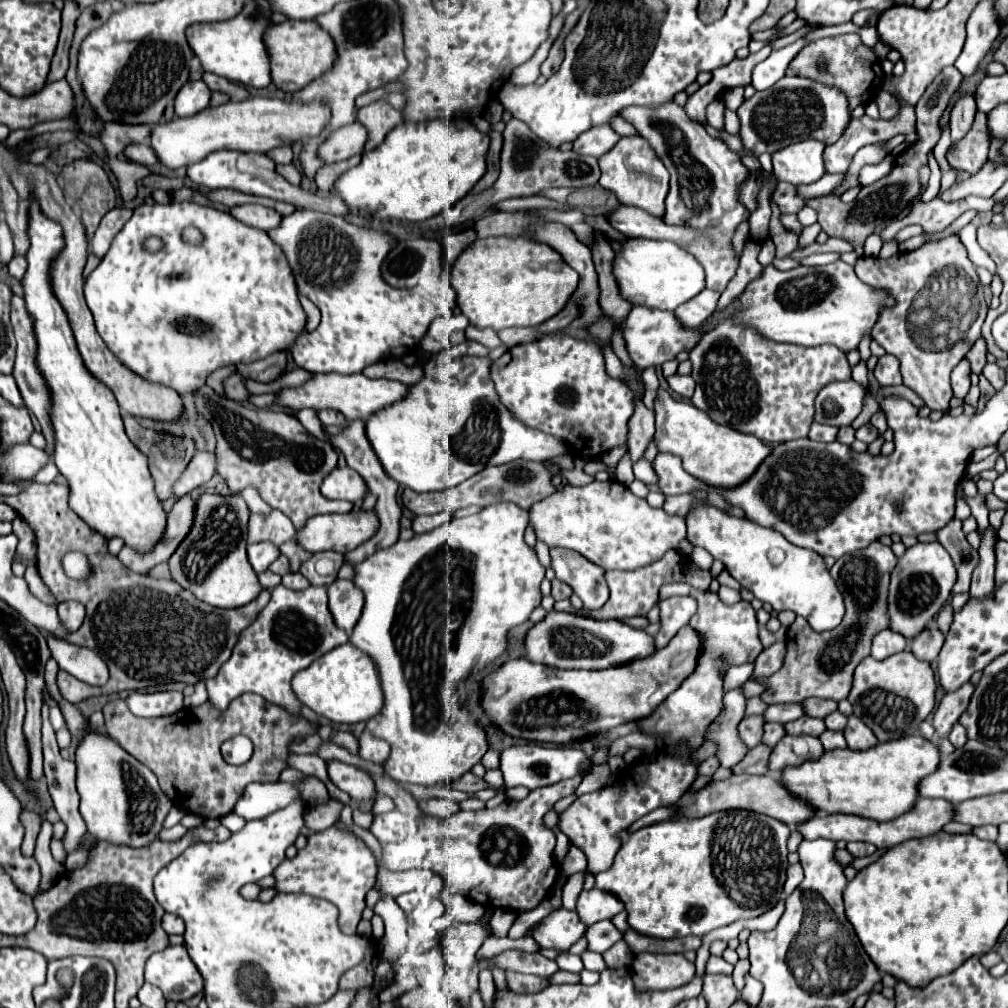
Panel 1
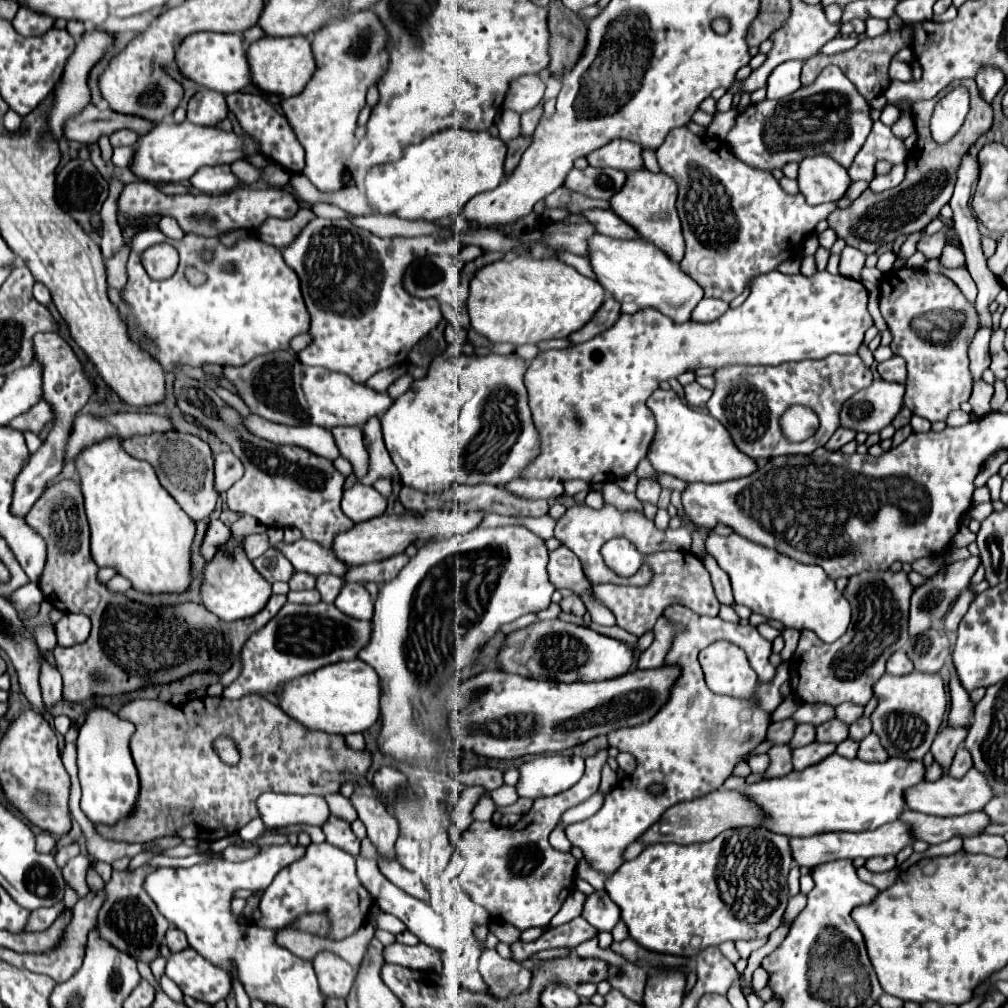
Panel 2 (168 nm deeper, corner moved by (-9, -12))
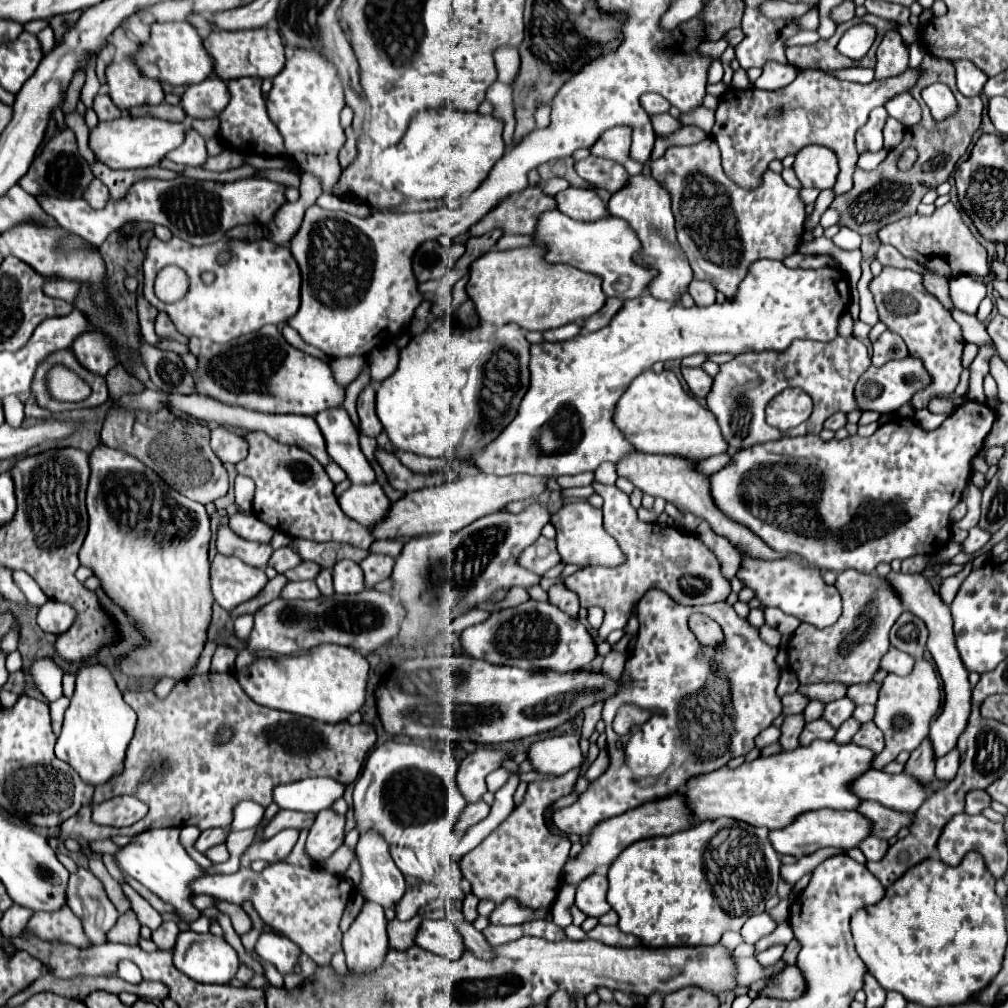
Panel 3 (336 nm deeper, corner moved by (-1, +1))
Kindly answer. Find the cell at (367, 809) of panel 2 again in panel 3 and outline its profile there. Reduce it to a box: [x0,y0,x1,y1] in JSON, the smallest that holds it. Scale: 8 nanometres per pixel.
[357,833,407,909]

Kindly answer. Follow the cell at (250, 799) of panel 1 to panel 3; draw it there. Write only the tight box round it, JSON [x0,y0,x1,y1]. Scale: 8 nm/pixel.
[273,777,343,813]

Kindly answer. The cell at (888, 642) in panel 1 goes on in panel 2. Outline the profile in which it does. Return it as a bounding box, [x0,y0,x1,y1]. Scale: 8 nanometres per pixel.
[887,650,913,676]

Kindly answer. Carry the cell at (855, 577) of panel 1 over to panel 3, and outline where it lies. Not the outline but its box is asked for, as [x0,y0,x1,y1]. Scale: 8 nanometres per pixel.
[789,569,903,685]

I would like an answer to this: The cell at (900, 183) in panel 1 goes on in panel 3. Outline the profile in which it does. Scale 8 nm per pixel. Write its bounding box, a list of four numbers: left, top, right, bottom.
[831,53,983,235]

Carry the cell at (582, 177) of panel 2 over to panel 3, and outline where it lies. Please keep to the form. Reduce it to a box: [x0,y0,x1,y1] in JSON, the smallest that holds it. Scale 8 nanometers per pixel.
[575,155,629,193]

